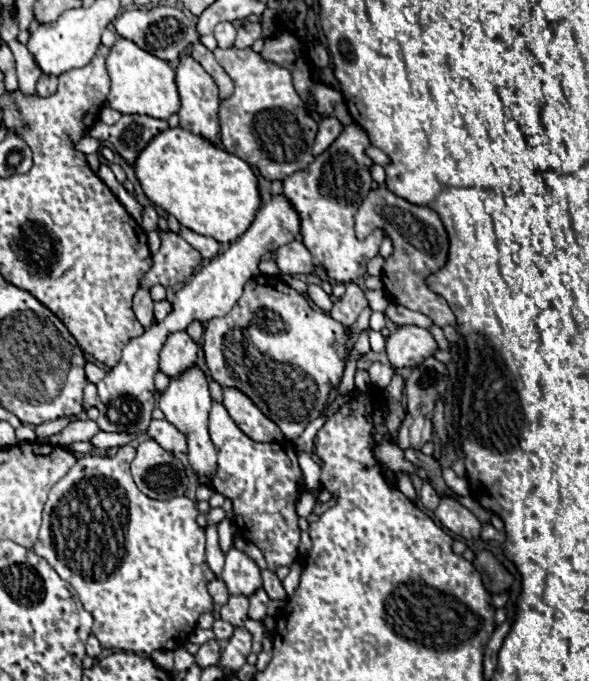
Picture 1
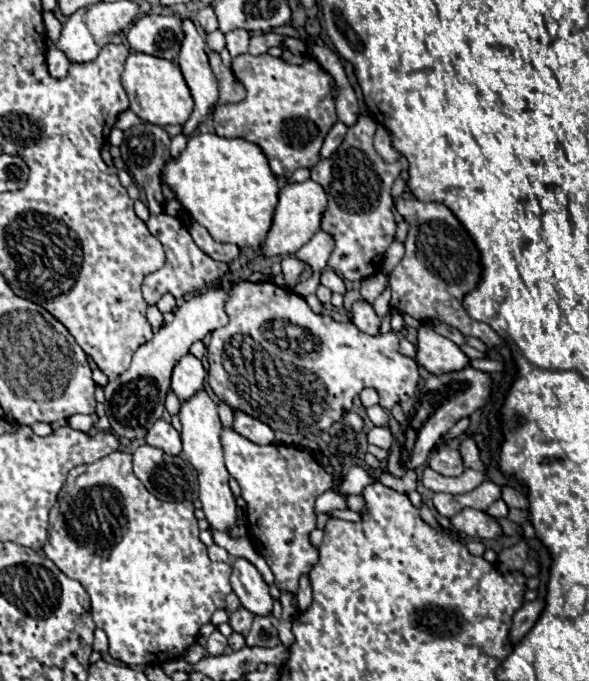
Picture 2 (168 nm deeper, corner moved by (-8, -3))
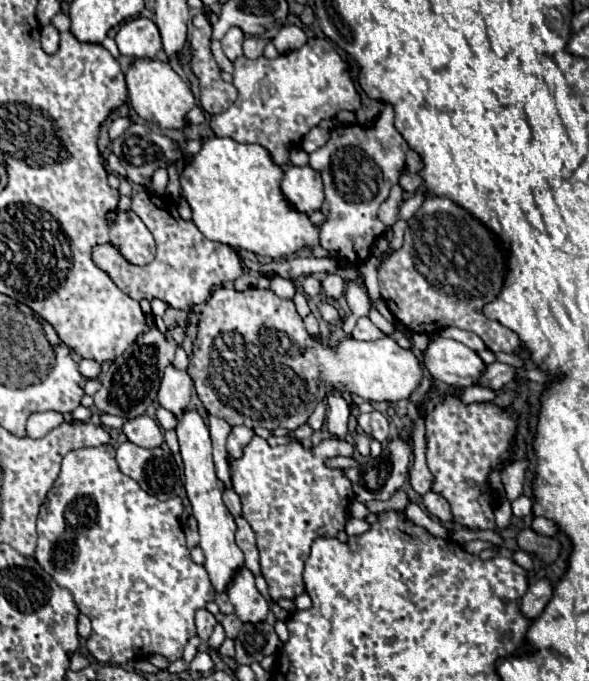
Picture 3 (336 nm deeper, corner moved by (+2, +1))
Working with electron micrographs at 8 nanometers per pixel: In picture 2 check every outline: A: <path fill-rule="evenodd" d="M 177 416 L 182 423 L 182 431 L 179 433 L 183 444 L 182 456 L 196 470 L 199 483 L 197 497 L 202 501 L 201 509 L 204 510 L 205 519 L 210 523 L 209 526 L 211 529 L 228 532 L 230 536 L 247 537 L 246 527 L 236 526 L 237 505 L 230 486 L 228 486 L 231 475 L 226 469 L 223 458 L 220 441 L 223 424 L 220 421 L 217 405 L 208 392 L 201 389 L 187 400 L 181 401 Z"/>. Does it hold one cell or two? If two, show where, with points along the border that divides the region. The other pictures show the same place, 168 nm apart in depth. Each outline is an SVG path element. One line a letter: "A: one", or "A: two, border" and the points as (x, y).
A: one

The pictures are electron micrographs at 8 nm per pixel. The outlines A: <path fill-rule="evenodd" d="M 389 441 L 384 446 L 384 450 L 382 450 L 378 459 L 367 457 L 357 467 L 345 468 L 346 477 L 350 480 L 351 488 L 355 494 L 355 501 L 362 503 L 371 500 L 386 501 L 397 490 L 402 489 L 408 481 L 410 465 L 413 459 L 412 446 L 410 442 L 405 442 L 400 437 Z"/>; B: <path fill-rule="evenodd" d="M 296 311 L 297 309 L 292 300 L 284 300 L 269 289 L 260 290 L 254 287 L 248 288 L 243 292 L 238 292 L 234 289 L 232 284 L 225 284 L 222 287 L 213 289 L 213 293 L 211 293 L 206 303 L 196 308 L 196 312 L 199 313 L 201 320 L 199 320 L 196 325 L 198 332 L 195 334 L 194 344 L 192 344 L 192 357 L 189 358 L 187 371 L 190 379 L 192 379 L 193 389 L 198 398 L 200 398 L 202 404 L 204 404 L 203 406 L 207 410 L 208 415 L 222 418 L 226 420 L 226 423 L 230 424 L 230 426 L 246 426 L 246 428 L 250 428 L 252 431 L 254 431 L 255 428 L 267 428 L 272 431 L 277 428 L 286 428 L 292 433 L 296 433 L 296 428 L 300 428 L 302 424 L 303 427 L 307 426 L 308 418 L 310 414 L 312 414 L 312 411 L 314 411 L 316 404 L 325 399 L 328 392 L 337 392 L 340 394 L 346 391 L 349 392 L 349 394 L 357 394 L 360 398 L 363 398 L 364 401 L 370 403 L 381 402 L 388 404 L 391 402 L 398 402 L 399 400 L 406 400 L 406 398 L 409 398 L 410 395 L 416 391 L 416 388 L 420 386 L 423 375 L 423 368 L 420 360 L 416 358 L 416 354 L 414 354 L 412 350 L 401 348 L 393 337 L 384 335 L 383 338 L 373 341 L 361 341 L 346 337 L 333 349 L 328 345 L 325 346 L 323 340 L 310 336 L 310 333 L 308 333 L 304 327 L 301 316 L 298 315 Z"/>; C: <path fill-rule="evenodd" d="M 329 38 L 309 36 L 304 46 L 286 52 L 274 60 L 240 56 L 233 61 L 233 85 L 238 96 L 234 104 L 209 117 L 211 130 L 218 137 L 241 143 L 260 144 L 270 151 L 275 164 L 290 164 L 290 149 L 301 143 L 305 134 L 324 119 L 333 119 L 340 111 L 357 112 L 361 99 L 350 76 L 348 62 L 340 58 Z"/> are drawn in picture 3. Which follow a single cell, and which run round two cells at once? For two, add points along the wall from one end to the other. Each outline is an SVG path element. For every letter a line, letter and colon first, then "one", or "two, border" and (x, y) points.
A: one
B: one
C: one

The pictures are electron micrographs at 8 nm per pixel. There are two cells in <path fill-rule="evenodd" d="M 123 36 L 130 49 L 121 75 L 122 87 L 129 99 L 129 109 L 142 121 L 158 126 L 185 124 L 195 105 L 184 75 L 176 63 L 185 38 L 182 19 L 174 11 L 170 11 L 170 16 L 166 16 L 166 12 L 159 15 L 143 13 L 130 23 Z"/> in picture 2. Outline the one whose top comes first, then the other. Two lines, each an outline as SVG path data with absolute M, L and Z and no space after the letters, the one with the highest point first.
M170 11L170 16L166 16L166 12L139 15L123 36L131 51L176 62L185 32L182 19Z
M130 50L124 63L121 83L128 95L129 109L142 121L163 127L181 125L188 121L194 110L194 100L175 61Z

